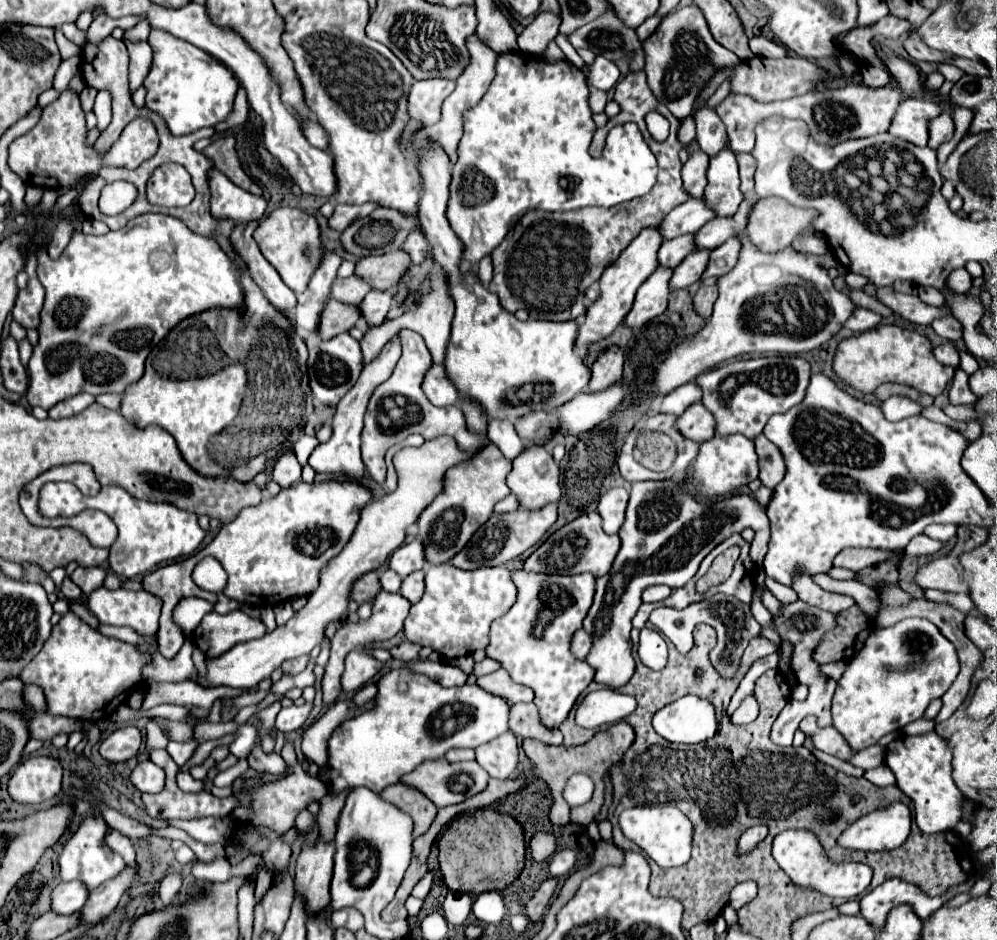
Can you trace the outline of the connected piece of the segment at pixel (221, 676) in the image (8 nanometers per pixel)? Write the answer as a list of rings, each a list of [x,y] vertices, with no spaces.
[[[438,437],[426,441],[422,447],[404,447],[394,455],[394,465],[398,471],[398,489],[394,493],[384,495],[378,501],[370,501],[358,521],[358,529],[354,531],[348,545],[342,549],[338,557],[334,557],[328,567],[320,575],[320,585],[314,593],[308,595],[308,605],[296,613],[286,625],[276,627],[272,633],[266,633],[260,639],[252,639],[228,649],[220,657],[206,657],[206,675],[196,675],[192,681],[212,689],[212,687],[232,687],[232,689],[246,689],[258,685],[262,679],[270,677],[270,673],[282,665],[282,661],[310,653],[316,645],[322,643],[326,623],[330,621],[344,621],[350,589],[352,583],[368,573],[376,571],[386,559],[404,543],[406,525],[416,523],[418,515],[426,505],[432,501],[436,493],[442,489],[442,479],[446,469],[454,467],[456,463],[472,457],[472,453],[464,453],[456,447],[452,437]]]

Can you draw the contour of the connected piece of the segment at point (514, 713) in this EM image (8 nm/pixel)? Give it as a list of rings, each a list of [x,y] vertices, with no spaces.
[[[514,703],[510,707],[508,727],[516,737],[538,739],[546,745],[562,745],[562,733],[546,729],[542,725],[538,709],[534,707],[534,703]]]

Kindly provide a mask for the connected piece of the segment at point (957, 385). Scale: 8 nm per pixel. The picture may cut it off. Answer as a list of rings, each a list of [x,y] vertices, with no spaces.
[[[956,369],[954,371],[954,379],[952,379],[952,385],[950,385],[950,391],[948,391],[948,399],[952,405],[970,405],[972,401],[976,403],[976,395],[970,391],[970,385],[968,385],[968,375],[962,371],[962,369]]]

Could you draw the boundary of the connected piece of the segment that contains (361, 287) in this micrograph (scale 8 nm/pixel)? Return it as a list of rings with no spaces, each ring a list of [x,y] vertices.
[[[346,277],[346,279],[336,279],[332,285],[332,299],[342,301],[346,305],[358,305],[364,295],[370,291],[370,285],[358,277]]]

